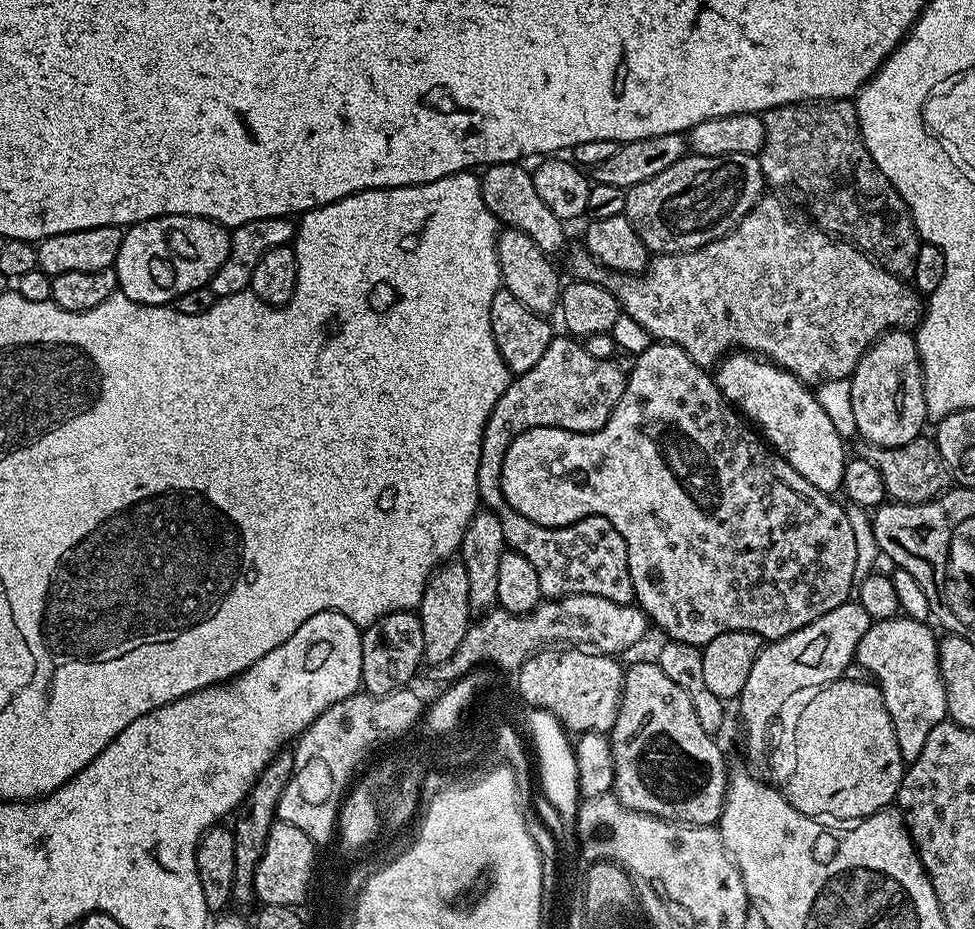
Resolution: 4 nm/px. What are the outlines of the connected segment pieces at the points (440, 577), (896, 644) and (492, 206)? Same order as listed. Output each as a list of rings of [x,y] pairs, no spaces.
[[[453,558],[440,565],[426,582],[426,590],[422,594],[422,602],[418,609],[421,620],[424,660],[435,666],[454,658],[454,650],[462,646],[462,638],[466,638],[468,626],[474,613],[467,596],[470,589],[467,568],[459,559]]]
[[[898,614],[893,620],[878,620],[873,622],[870,630],[862,634],[856,647],[857,665],[861,664],[866,671],[872,672],[871,679],[880,689],[886,702],[886,710],[894,726],[894,738],[898,738],[898,750],[905,762],[911,762],[922,754],[922,746],[926,746],[926,738],[930,730],[938,726],[948,716],[948,699],[944,689],[944,679],[940,673],[940,646],[938,636],[928,629],[923,620],[911,620],[909,616]]]
[[[523,163],[515,164],[490,164],[483,169],[480,176],[480,189],[486,206],[495,214],[501,225],[509,228],[522,230],[522,234],[530,234],[534,242],[543,252],[549,254],[563,253],[565,221],[559,220],[557,216],[542,202],[538,190],[534,190],[532,173]]]

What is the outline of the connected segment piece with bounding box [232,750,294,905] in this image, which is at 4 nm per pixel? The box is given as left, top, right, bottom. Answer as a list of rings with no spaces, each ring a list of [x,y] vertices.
[[[284,750],[281,751],[279,756],[275,756],[254,782],[254,786],[248,792],[247,800],[244,801],[238,815],[235,817],[235,820],[237,819],[236,824],[234,823],[234,862],[236,863],[236,869],[234,870],[232,899],[237,905],[239,903],[253,903],[254,874],[256,873],[258,862],[262,858],[262,850],[266,846],[266,838],[270,834],[272,825],[278,819],[276,807],[292,777],[293,763],[294,756],[291,751]]]

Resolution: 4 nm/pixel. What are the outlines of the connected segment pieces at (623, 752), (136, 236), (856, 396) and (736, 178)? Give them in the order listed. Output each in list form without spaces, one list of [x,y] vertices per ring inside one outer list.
[[[640,660],[627,665],[620,709],[610,733],[614,758],[614,795],[617,800],[635,812],[657,816],[681,824],[712,826],[722,814],[724,795],[728,789],[730,768],[724,765],[724,752],[715,744],[713,733],[702,730],[694,715],[694,706],[681,690],[660,668],[659,663]]]
[[[159,216],[131,225],[124,233],[114,265],[118,291],[139,304],[171,305],[179,296],[186,294],[186,290],[207,285],[218,266],[226,262],[229,235],[229,229],[223,224],[216,224],[201,216]]]
[[[889,330],[869,346],[850,377],[852,389],[850,399],[854,402],[856,431],[877,448],[905,446],[918,438],[928,420],[926,398],[924,397],[924,372],[920,369],[920,355],[916,349],[916,337],[908,330]]]
[[[750,154],[685,155],[670,170],[627,189],[624,215],[649,253],[692,252],[734,230],[765,191],[760,161]]]

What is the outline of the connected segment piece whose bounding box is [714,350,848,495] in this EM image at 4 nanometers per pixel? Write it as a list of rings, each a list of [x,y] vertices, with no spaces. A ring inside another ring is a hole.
[[[743,350],[733,351],[715,365],[714,379],[724,399],[755,425],[772,451],[793,466],[806,482],[828,495],[843,487],[848,461],[844,450],[846,440],[834,430],[809,385],[785,368]]]

